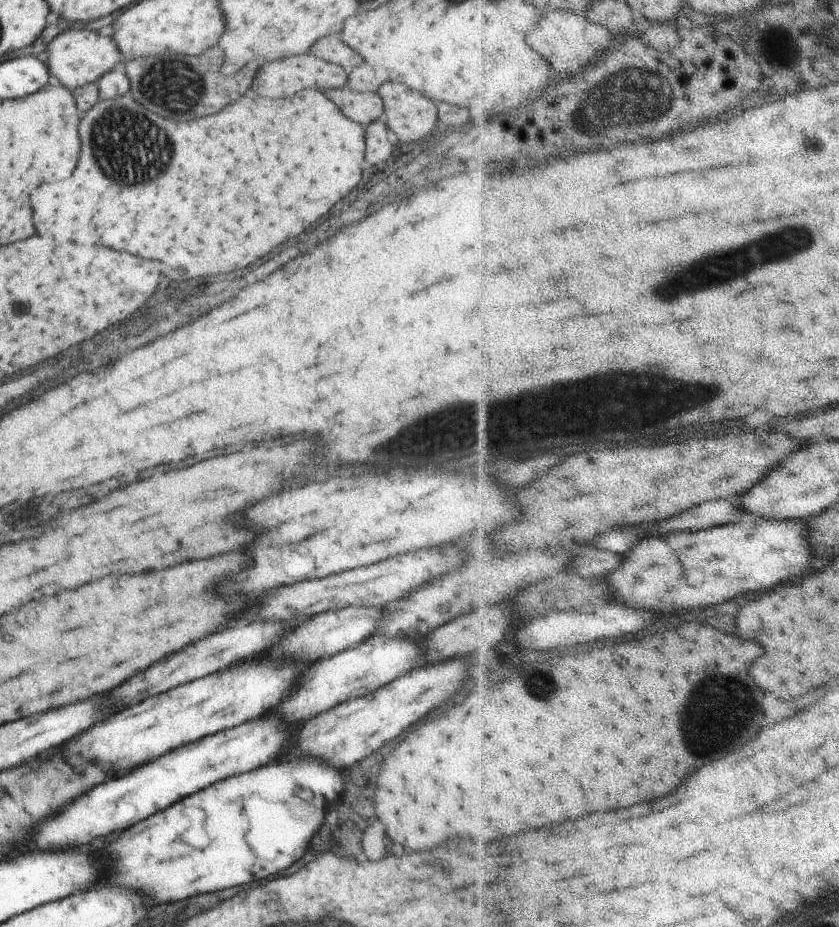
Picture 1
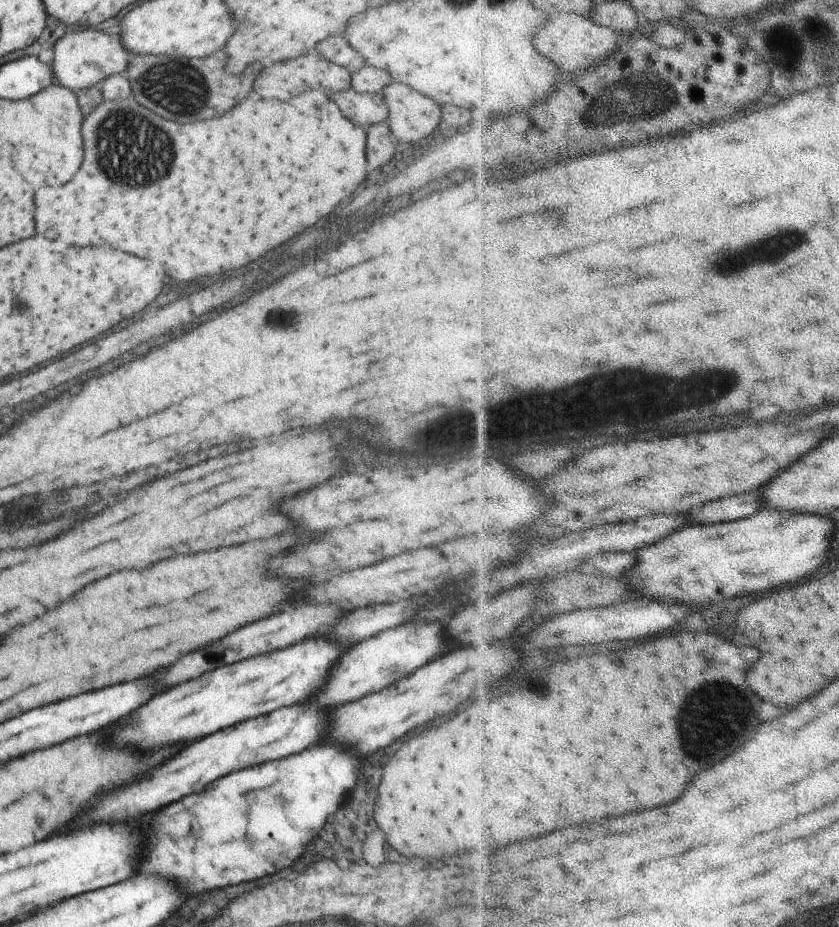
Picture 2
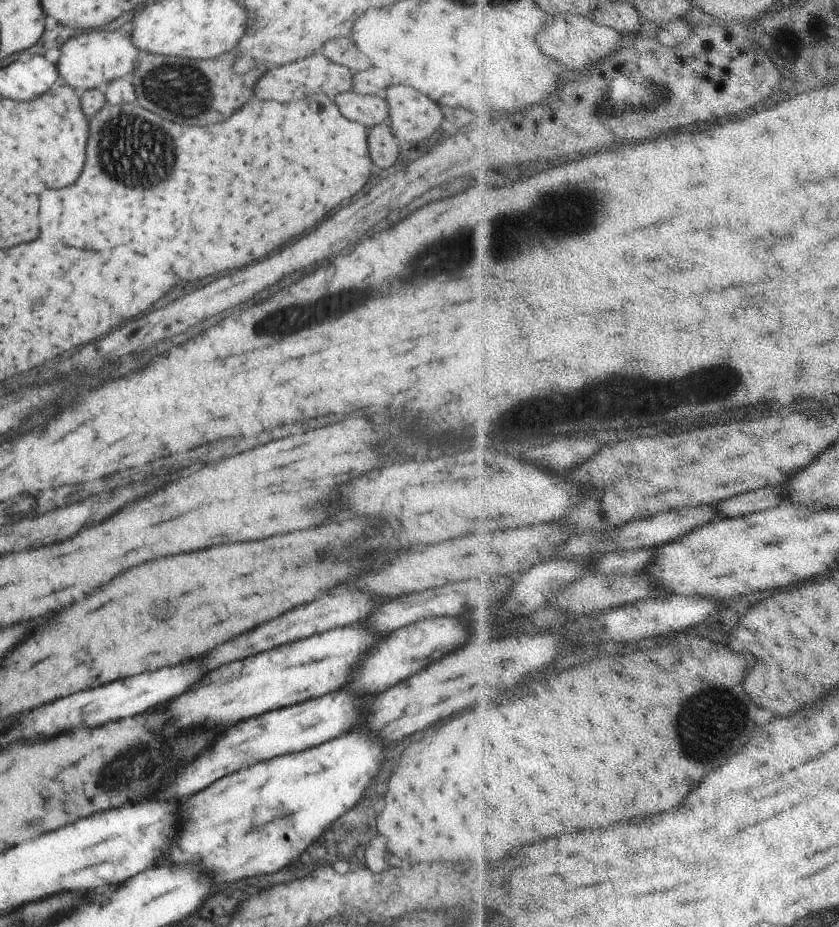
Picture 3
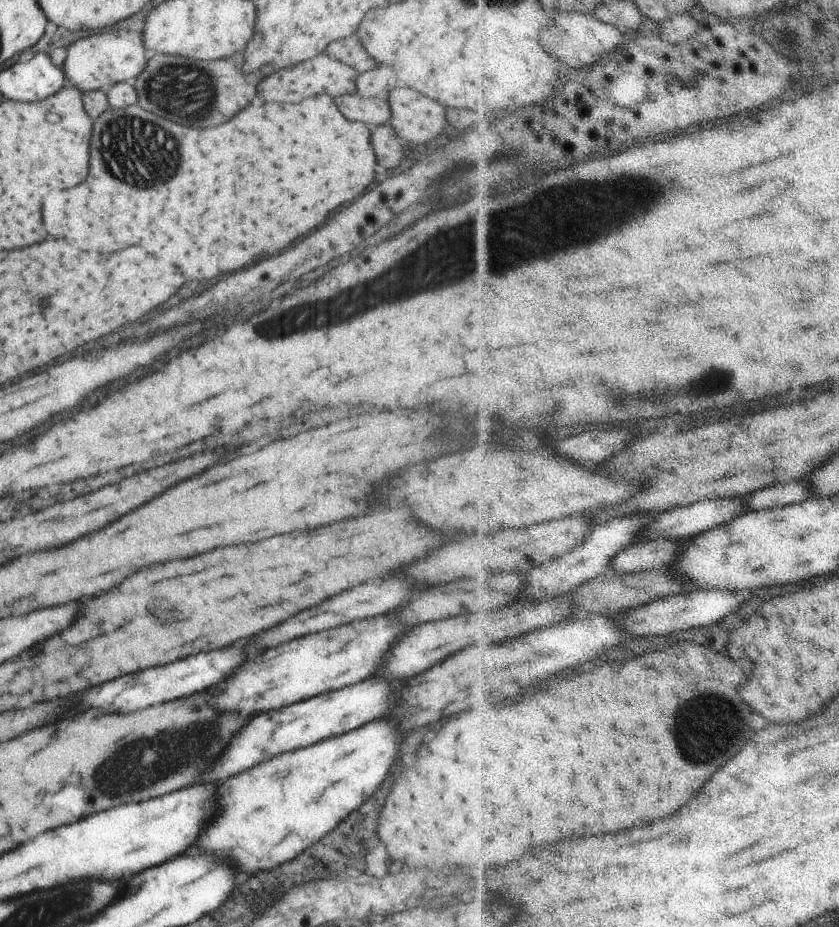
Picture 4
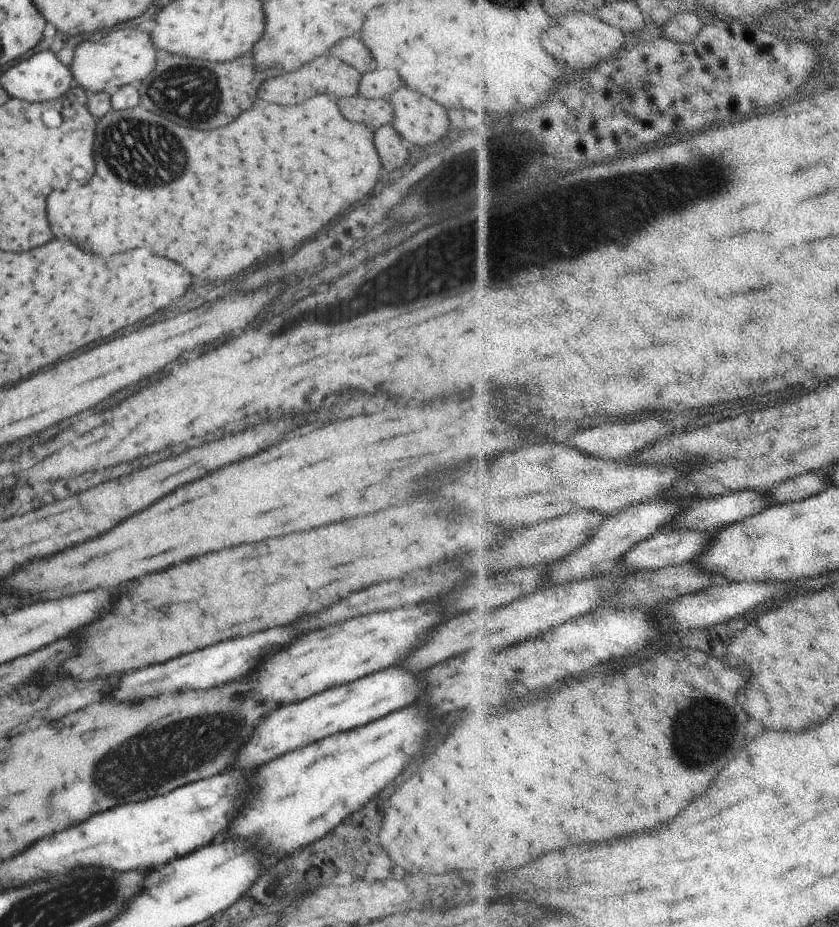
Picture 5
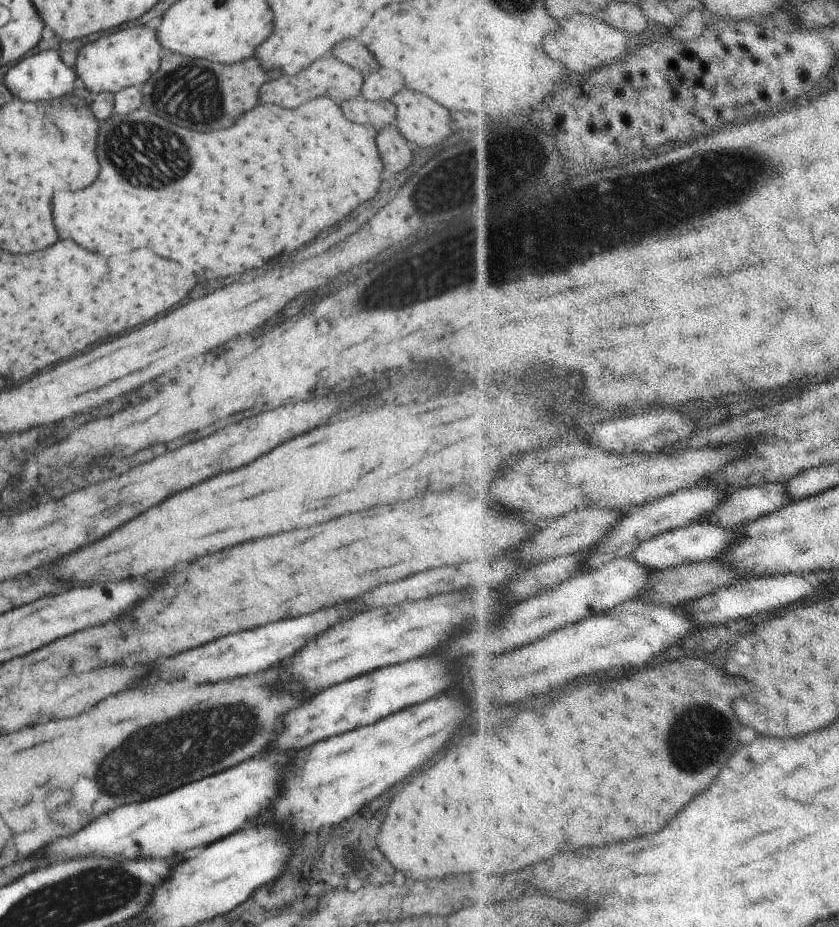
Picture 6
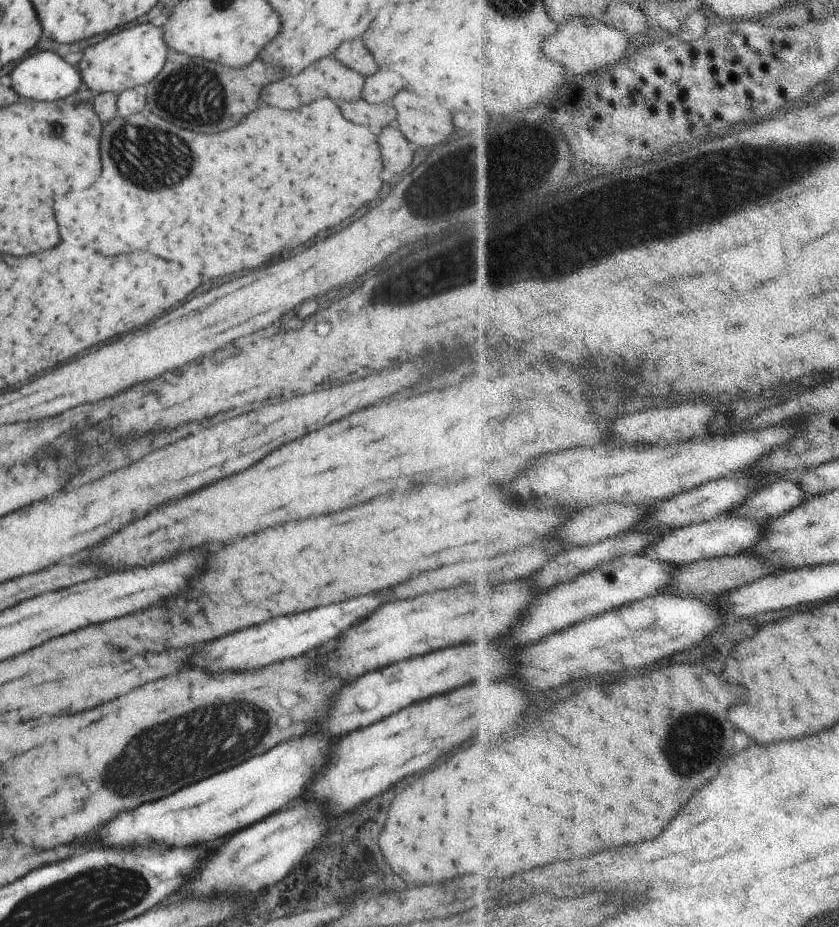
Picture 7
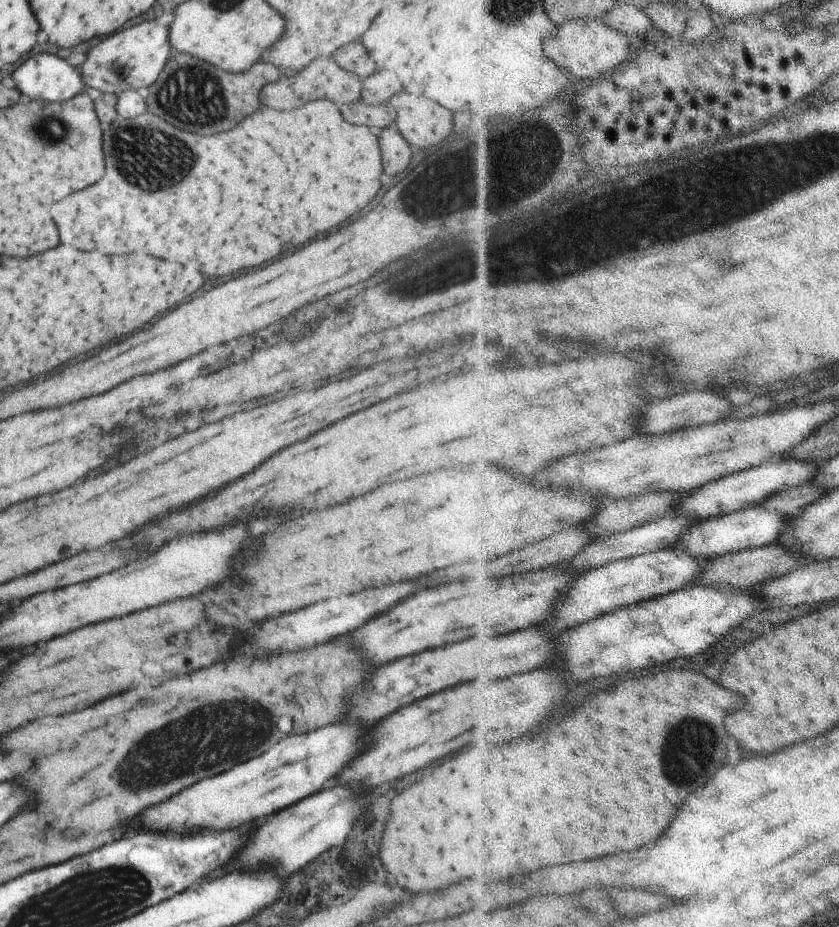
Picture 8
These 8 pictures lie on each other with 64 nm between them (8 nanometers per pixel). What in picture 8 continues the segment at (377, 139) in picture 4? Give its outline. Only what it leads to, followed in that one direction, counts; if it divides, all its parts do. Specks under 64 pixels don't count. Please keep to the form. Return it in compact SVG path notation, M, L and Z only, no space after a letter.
M386 128L380 134L380 148L382 148L384 172L388 176L404 172L408 164L412 162L412 148L406 144L406 140L396 130Z

